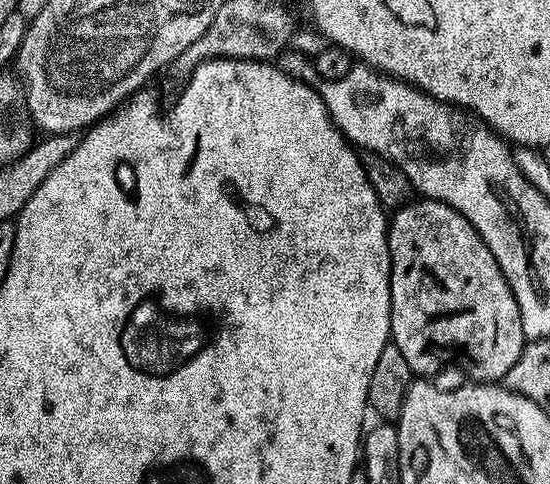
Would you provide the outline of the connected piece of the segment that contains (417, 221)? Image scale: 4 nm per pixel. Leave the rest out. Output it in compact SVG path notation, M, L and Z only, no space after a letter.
M428 199L410 201L408 205L396 210L388 218L388 223L389 254L391 255L391 327L389 331L392 344L397 345L399 351L403 351L403 359L407 359L407 367L411 367L414 375L429 379L434 376L432 373L439 372L444 365L449 365L452 361L458 361L473 376L470 378L474 382L500 382L507 375L507 371L511 371L511 367L515 367L515 359L519 359L523 347L527 344L527 338L523 331L523 319L521 318L519 303L515 303L515 295L495 259L495 255L491 255L487 243L483 243L479 231L475 231L475 227L471 227L471 223L467 223L465 216L459 211L455 211L455 207L447 207L447 203L439 203Z

